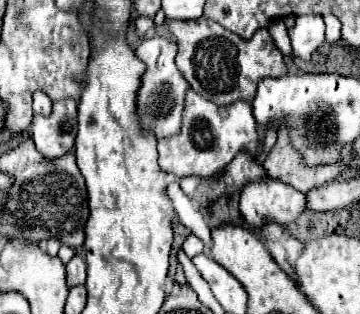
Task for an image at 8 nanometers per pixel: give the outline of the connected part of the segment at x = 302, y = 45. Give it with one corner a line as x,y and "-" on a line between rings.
298,16
296,18
296,26
290,30
290,40
292,40
292,48
294,54
302,60
310,60
310,54
322,46
324,38
324,20
322,16

